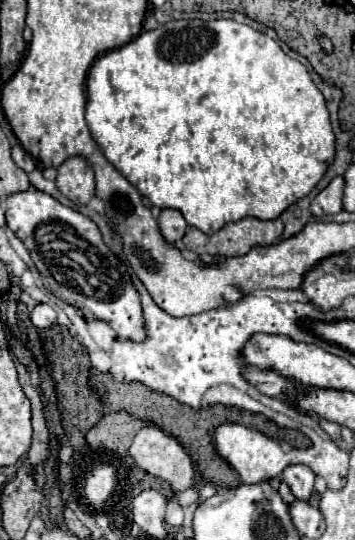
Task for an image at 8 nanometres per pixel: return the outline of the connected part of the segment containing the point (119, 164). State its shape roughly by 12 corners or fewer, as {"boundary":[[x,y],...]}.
{"boundary":[[235,20],[101,54],[85,120],[153,206],[273,220],[335,158],[299,60]]}

